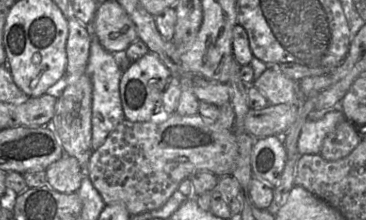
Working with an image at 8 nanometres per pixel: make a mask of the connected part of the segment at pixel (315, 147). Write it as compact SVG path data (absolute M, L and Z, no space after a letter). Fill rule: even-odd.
M339 104L336 109L329 111L320 120L306 121L298 138L299 155L320 154L325 137L345 120L347 119Z

